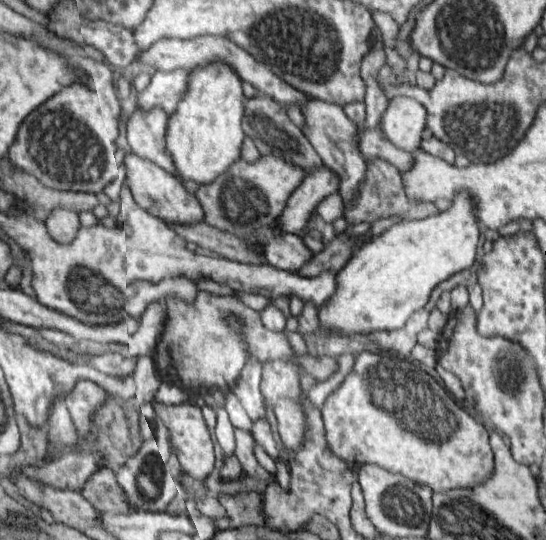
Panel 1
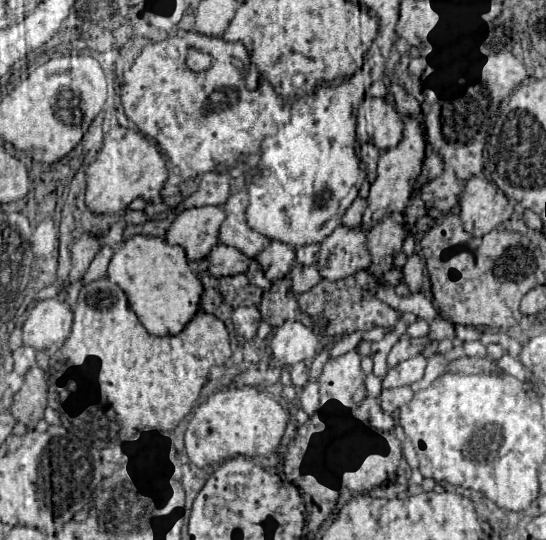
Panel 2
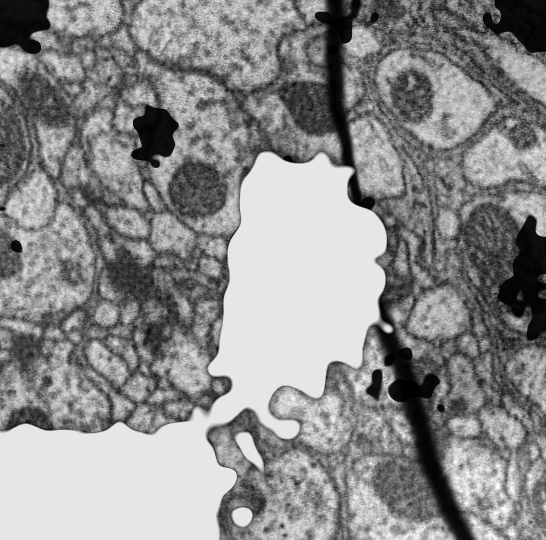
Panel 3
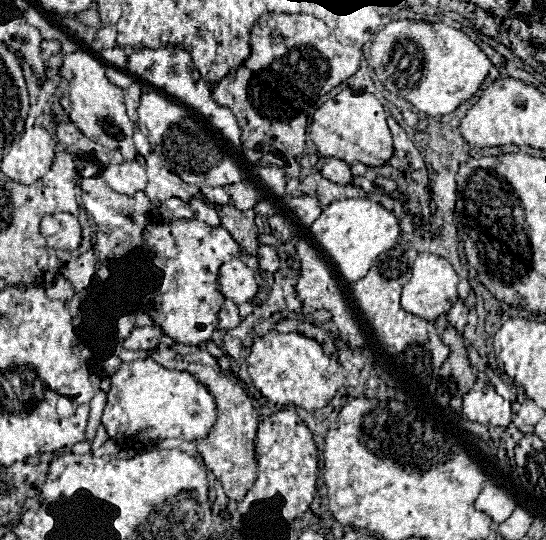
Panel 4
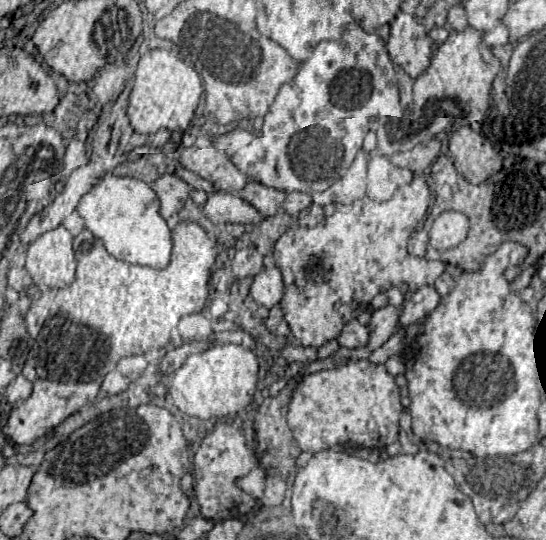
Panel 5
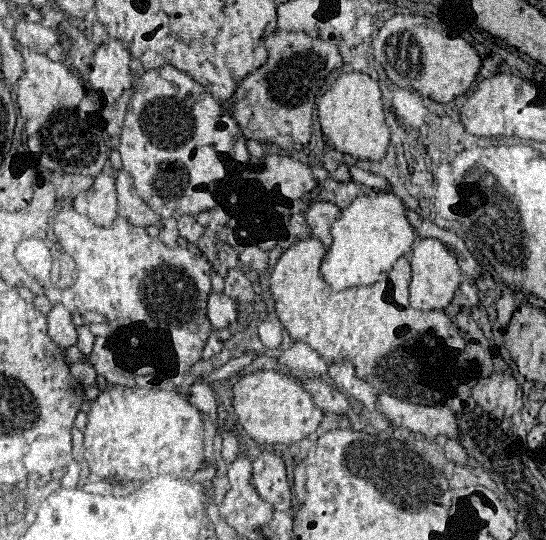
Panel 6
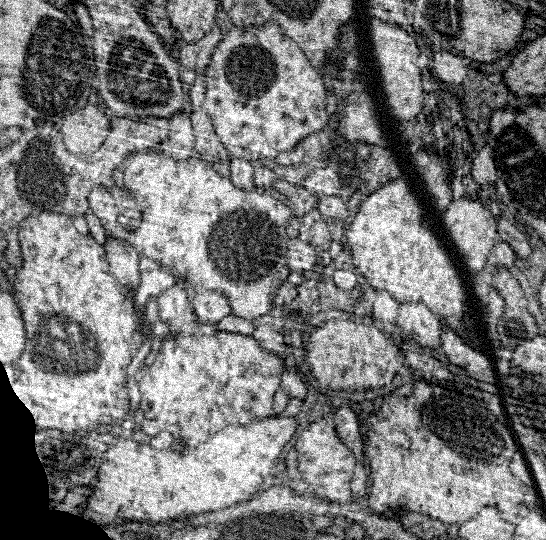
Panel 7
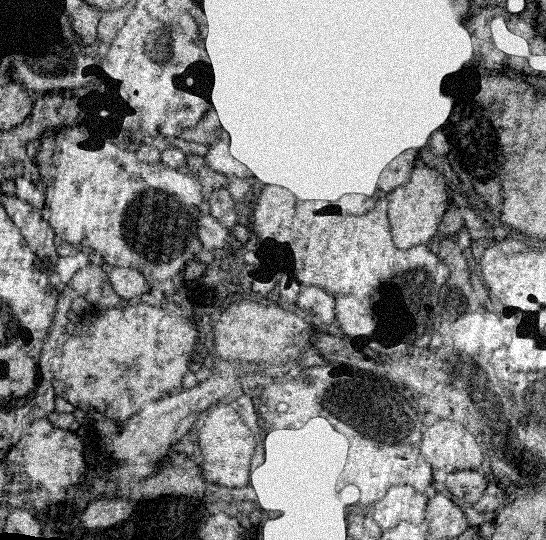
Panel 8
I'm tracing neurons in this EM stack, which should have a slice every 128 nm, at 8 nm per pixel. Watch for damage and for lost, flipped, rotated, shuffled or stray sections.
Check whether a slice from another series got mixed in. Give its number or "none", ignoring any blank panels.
1

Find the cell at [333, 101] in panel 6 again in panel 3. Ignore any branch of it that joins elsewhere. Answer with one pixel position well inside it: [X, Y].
[362, 159]

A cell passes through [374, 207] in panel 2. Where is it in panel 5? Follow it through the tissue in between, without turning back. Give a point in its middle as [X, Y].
[449, 98]

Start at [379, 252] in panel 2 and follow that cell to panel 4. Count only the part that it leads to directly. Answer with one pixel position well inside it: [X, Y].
[129, 178]

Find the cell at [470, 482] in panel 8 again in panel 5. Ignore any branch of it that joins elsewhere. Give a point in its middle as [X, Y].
[10, 522]

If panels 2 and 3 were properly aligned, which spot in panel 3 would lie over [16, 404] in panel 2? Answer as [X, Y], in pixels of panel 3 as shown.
[476, 399]

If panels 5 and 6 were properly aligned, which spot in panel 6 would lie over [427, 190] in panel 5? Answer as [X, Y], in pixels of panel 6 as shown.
[58, 220]

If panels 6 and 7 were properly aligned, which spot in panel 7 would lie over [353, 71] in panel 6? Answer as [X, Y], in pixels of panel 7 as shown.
[390, 37]

